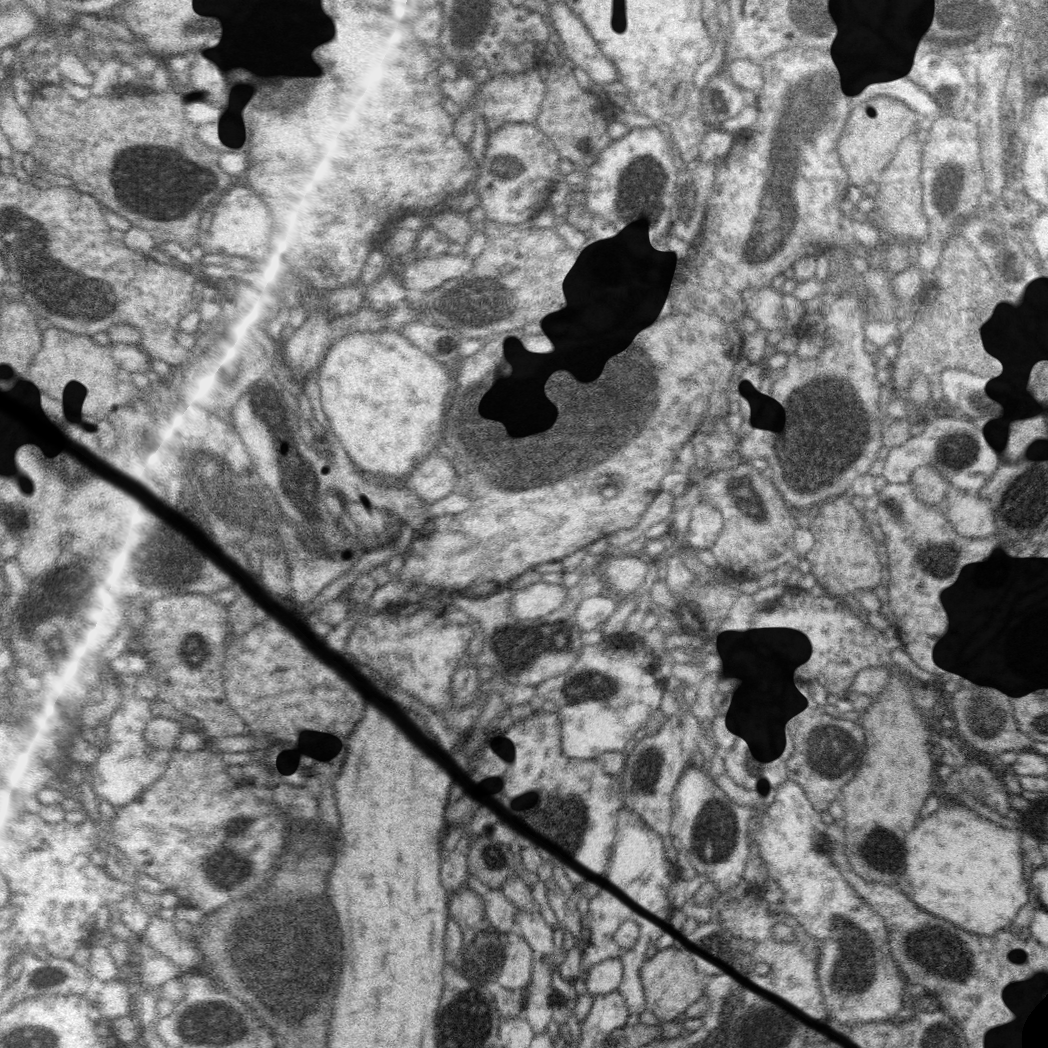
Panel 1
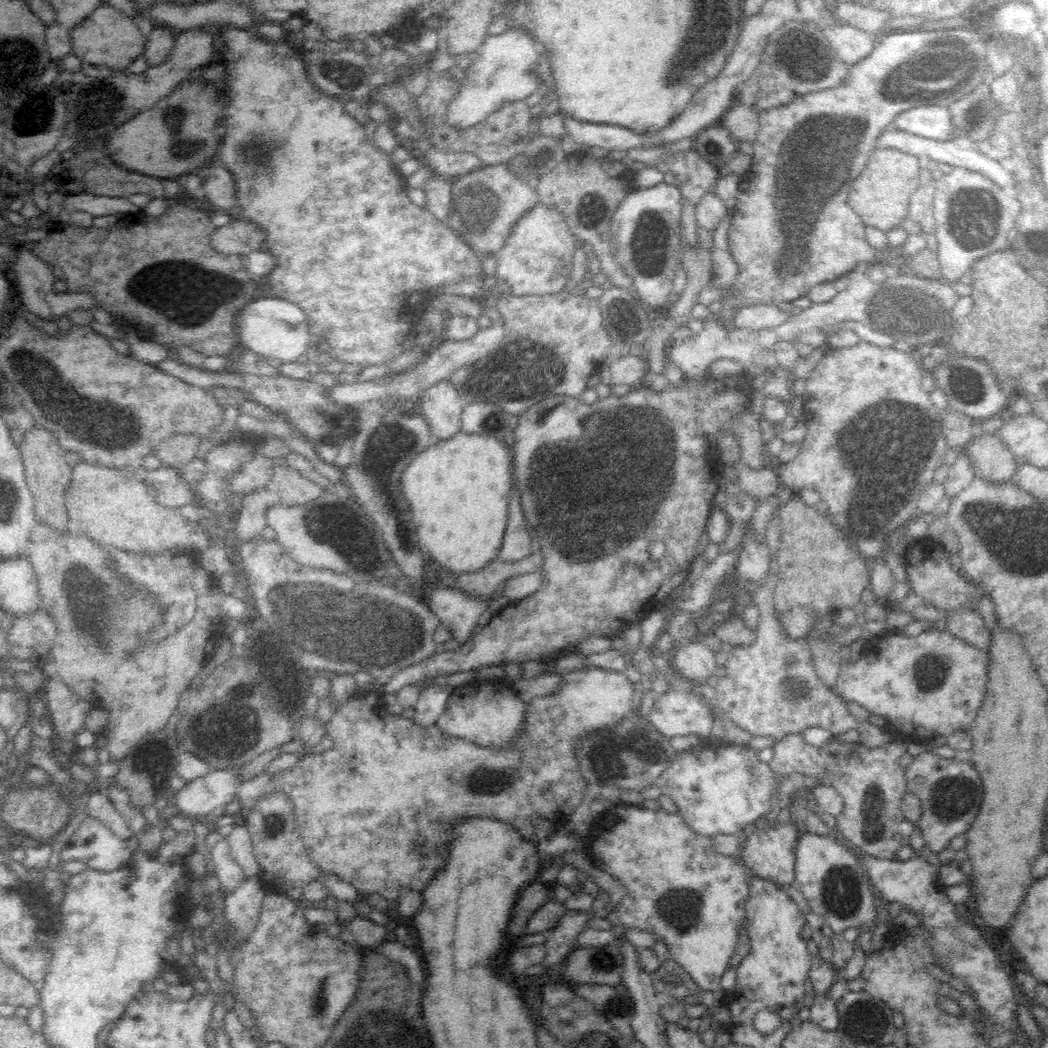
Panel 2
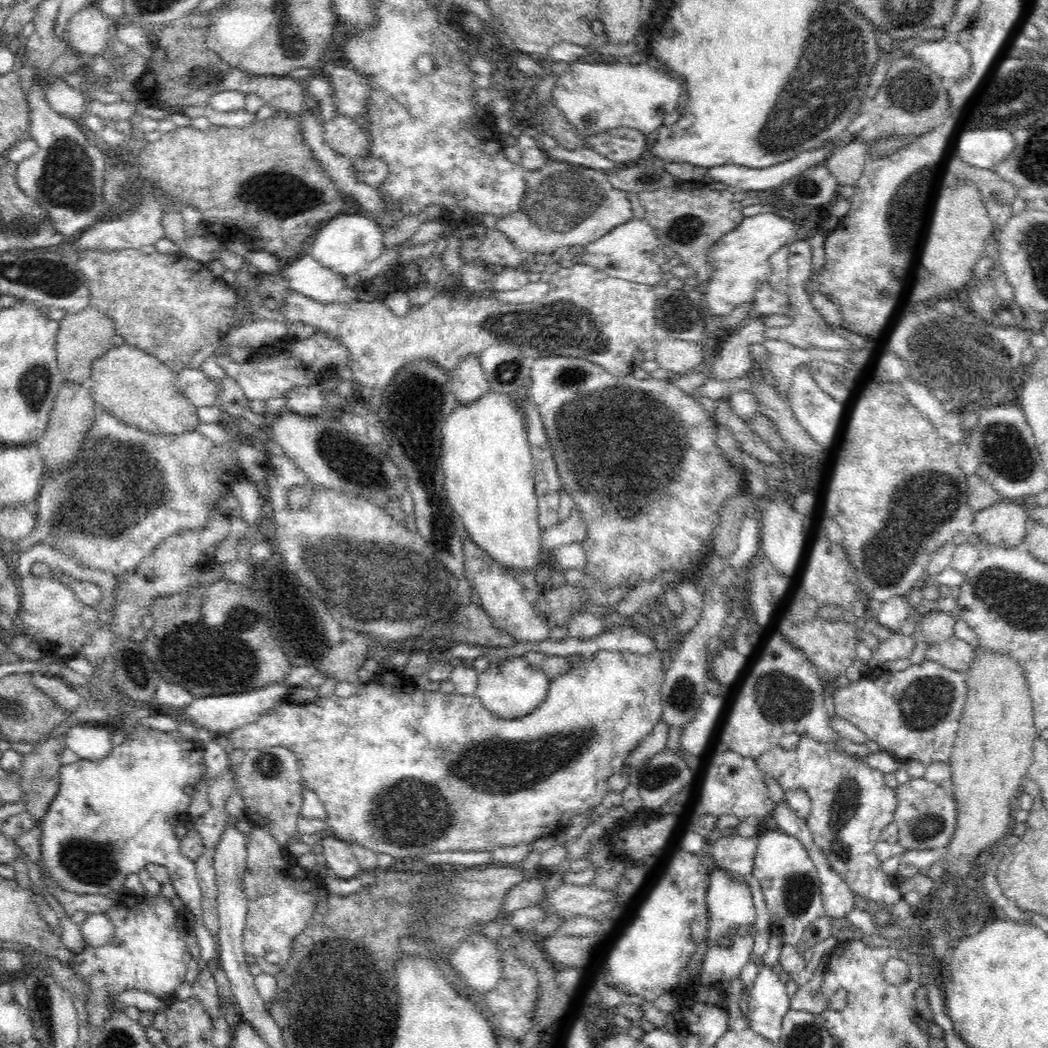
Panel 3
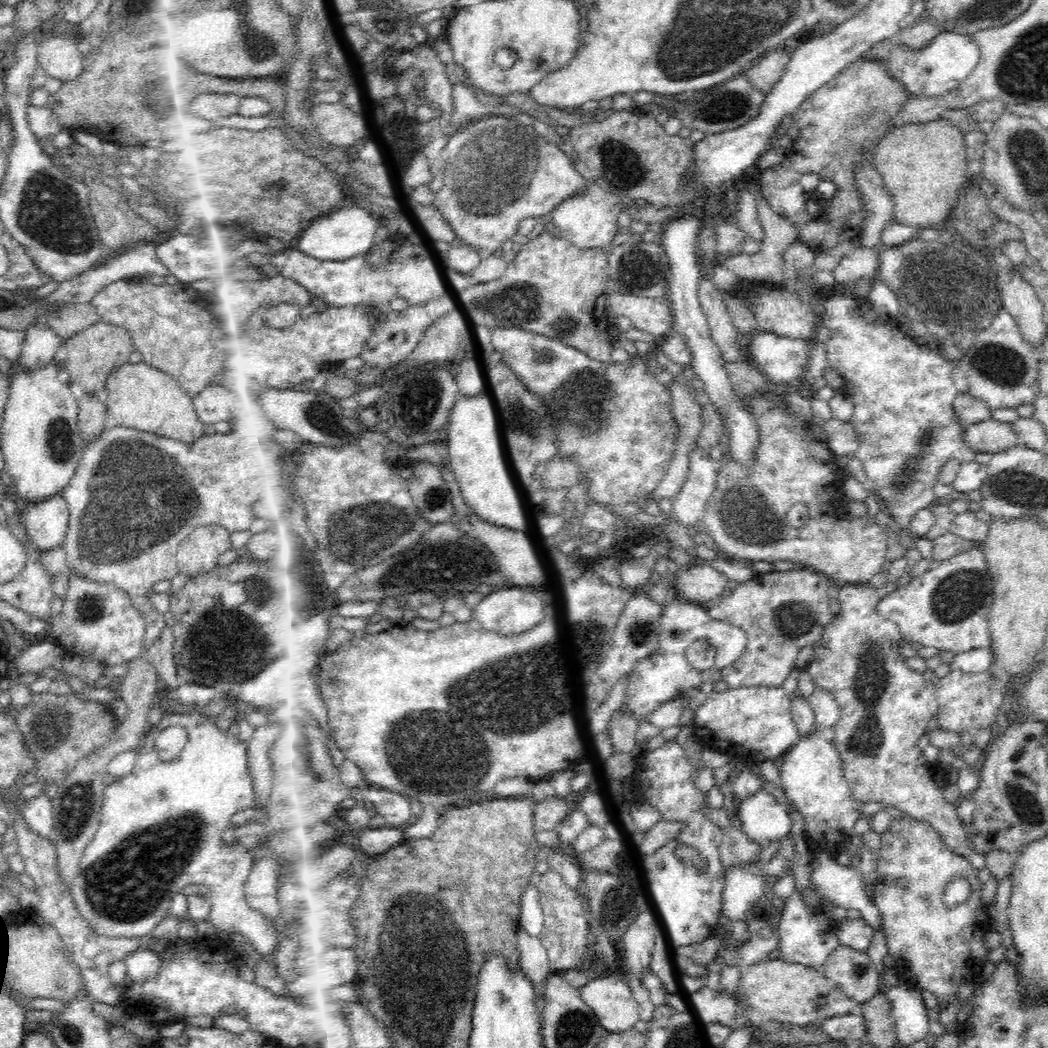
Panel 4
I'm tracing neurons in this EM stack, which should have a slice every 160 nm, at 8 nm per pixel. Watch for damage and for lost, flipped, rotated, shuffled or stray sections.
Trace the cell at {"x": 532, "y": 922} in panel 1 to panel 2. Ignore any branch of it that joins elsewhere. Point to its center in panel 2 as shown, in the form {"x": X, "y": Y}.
{"x": 685, "y": 1042}

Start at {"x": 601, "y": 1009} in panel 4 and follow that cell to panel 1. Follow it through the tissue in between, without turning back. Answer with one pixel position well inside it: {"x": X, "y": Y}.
{"x": 519, "y": 959}

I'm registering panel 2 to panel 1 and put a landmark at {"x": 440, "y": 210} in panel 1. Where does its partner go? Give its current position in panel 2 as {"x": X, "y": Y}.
{"x": 464, "y": 296}

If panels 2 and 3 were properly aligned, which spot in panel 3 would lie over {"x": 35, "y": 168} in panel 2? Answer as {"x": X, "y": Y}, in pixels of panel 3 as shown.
{"x": 140, "y": 54}

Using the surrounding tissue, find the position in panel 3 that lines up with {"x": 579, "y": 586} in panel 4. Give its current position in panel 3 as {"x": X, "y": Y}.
{"x": 624, "y": 649}

